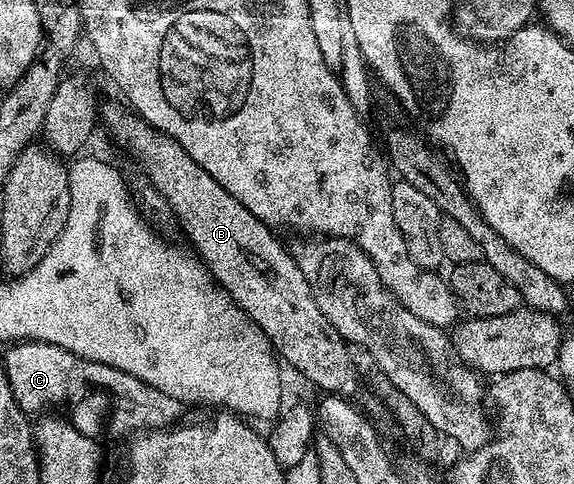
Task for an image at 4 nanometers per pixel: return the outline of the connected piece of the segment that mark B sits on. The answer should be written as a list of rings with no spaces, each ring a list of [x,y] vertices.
[[[104,106],[101,111],[102,122],[104,119],[111,126],[116,141],[143,166],[143,171],[151,178],[156,193],[171,206],[172,213],[179,218],[188,241],[195,246],[196,253],[200,255],[196,256],[210,271],[211,278],[226,291],[231,302],[242,309],[265,333],[276,356],[286,366],[288,363],[297,374],[304,375],[313,386],[320,387],[320,392],[351,397],[359,383],[361,384],[361,379],[355,374],[349,361],[348,344],[339,336],[337,329],[329,325],[325,313],[317,309],[317,301],[309,289],[309,281],[305,281],[305,275],[301,273],[294,254],[283,248],[275,236],[278,234],[272,228],[262,223],[253,213],[249,213],[249,209],[245,209],[245,205],[241,205],[237,197],[221,189],[221,185],[217,185],[217,181],[213,181],[213,177],[209,177],[209,173],[205,173],[205,169],[201,169],[201,165],[197,165],[197,161],[193,161],[193,157],[189,157],[185,149],[181,149],[178,141],[171,139],[164,131],[149,126],[134,111],[123,107]]]

